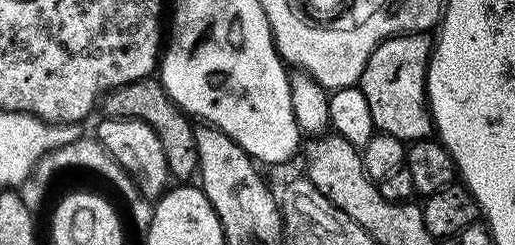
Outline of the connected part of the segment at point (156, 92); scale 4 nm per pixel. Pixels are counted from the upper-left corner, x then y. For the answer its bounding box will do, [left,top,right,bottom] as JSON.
[100,77,197,180]

